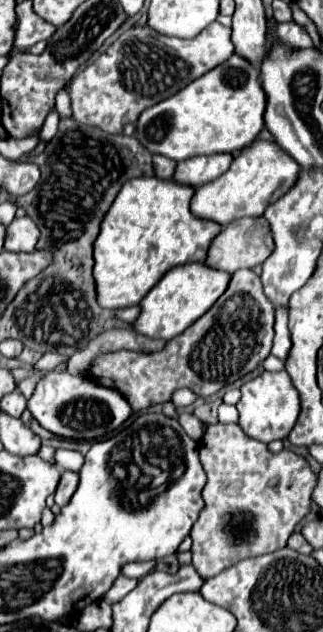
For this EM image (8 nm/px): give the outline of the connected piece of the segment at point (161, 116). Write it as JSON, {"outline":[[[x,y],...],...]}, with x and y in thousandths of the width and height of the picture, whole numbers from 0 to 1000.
{"outline":[[[721,84],[684,106],[585,131],[536,153],[449,172],[418,201],[424,223],[474,245],[573,255],[610,245],[715,242],[789,223],[814,201],[820,144],[802,131],[802,109]]]}

